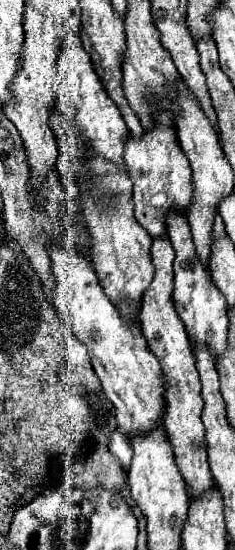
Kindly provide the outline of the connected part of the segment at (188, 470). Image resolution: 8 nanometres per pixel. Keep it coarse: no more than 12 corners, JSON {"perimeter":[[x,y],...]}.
{"perimeter":[[169,237],[155,275],[141,327],[165,377],[163,425],[191,495],[213,487],[201,383],[173,305]]}

